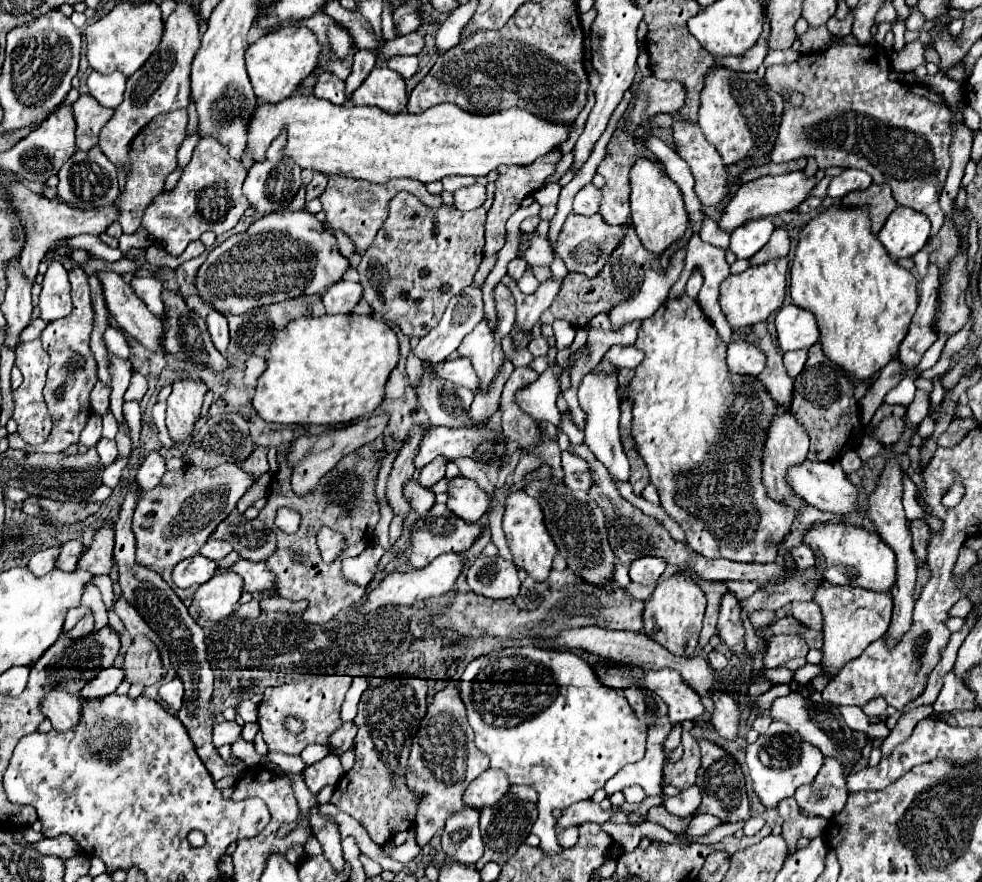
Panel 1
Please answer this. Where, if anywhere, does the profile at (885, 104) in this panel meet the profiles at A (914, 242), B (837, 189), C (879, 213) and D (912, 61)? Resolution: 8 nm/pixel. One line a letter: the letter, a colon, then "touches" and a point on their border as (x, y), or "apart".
A: touches (921, 213)
B: touches (863, 171)
C: touches (891, 190)
D: touches (889, 61)

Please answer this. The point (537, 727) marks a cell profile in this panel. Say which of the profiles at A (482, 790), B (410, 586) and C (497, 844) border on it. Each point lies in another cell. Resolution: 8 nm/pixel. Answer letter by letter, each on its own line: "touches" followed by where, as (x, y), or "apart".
A: touches (502, 772)
B: apart
C: touches (536, 817)

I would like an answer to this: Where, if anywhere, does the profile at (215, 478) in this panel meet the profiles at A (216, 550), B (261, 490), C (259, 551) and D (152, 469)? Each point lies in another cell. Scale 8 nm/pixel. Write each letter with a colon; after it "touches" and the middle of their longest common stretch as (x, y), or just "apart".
A: touches (203, 544)
B: touches (243, 495)
C: touches (221, 522)
D: touches (156, 485)

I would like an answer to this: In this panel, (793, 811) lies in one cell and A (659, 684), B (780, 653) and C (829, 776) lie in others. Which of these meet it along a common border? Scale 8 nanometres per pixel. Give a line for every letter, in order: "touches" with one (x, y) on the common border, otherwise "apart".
A: apart
B: apart
C: touches (806, 814)

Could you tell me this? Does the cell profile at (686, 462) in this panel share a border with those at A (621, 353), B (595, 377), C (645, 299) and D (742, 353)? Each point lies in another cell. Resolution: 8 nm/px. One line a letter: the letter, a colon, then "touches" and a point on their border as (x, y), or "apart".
A: touches (642, 352)
B: touches (618, 393)
C: touches (655, 312)
D: touches (730, 371)

